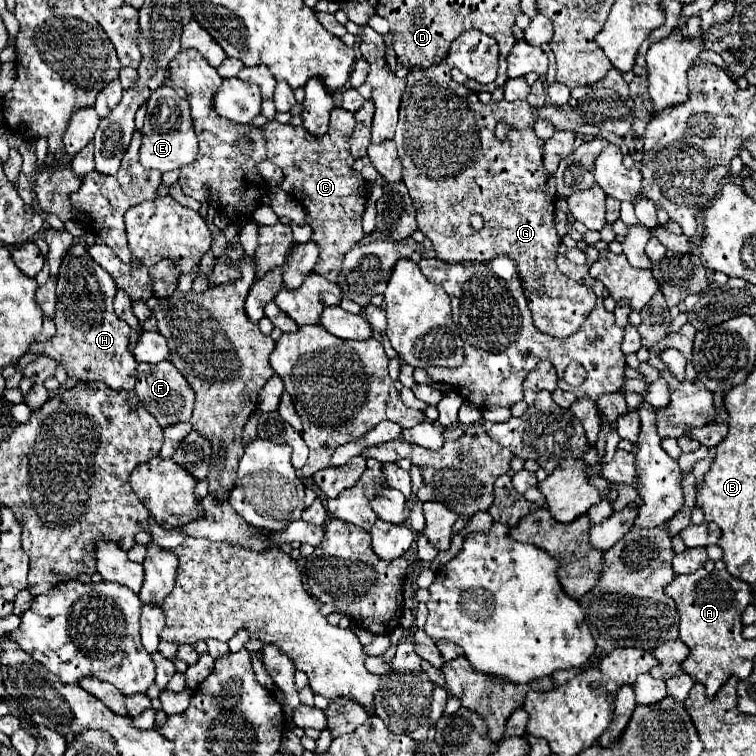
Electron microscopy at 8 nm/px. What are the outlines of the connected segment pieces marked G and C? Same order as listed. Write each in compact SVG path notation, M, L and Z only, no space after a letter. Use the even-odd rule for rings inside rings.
M426 67L426 69L410 69L408 77L406 77L406 89L402 93L402 105L400 105L400 119L398 119L398 127L396 127L396 147L398 147L398 155L400 155L400 163L402 163L402 181L404 185L408 187L408 193L416 205L416 211L418 211L418 229L432 241L432 247L434 251L438 253L438 259L446 261L446 263L456 263L456 261L488 261L488 259L494 259L496 255L506 255L510 259L516 261L518 265L518 273L520 273L520 279L522 279L522 285L524 285L524 295L528 299L528 307L532 311L532 319L534 319L534 325L548 333L548 335L564 338L568 337L572 333L575 333L582 325L582 321L588 317L588 313L592 311L594 303L596 303L596 295L592 289L584 287L582 283L578 281L572 281L570 277L566 277L558 267L556 267L556 255L558 255L558 245L560 245L560 237L554 229L554 197L556 197L556 189L554 189L554 179L544 171L542 167L542 147L544 147L544 141L538 139L534 135L534 113L532 113L532 107L526 103L526 101L500 101L500 103L494 103L490 101L488 105L480 103L478 101L478 95L474 91L470 91L468 87L456 83L452 77L450 77L450 71L442 71L438 69L432 71L432 67ZM498 119L506 119L510 123L510 133L506 137L506 141L496 141L494 137L494 125ZM472 215L480 215L484 219L484 227L482 229L474 229L470 225L470 217Z
M340 107L332 111L328 131L322 137L304 131L304 127L282 125L276 119L264 127L266 159L284 171L286 179L280 187L298 199L306 211L306 223L314 229L312 241L320 247L320 259L314 271L332 283L340 275L344 255L364 237L360 219L366 205L366 181L352 167L354 157L346 147L352 129L354 115Z

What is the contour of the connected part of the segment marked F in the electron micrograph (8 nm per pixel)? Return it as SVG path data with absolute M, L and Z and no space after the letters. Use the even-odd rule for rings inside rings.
M162 361L158 365L138 363L134 393L138 395L140 403L148 409L148 413L154 415L163 428L166 425L180 423L180 421L188 421L192 417L192 407L194 407L196 395L192 391L192 387L186 383L184 375L170 361Z

